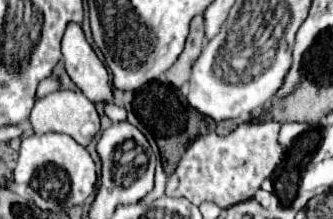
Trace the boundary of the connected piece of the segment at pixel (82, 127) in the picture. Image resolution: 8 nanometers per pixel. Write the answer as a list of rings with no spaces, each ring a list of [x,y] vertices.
[[[53,91],[53,93],[37,99],[29,121],[35,129],[35,133],[47,133],[47,131],[65,133],[83,147],[87,147],[89,141],[99,131],[99,115],[95,111],[95,105],[81,91]]]

